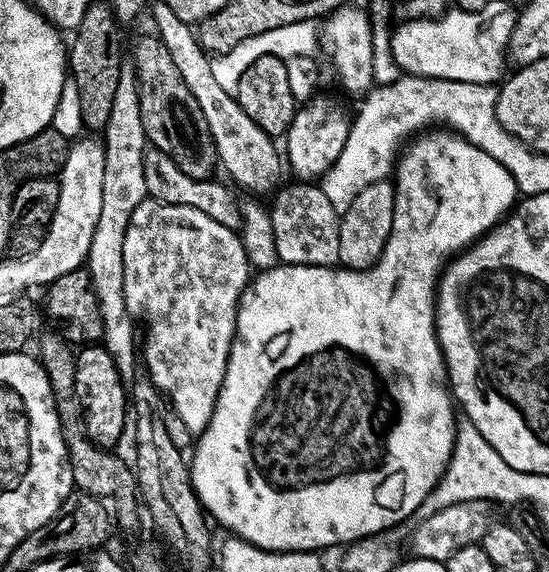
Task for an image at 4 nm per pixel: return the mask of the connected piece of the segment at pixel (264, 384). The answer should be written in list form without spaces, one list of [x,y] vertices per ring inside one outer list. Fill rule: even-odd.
[[[439,128],[433,134],[421,133],[421,138],[413,137],[412,143],[408,146],[408,151],[399,155],[398,161],[394,166],[394,185],[396,188],[396,199],[394,200],[394,220],[392,221],[392,230],[388,233],[386,244],[382,248],[380,258],[374,265],[369,266],[367,270],[350,270],[347,268],[337,268],[336,266],[291,266],[277,264],[261,269],[260,274],[251,279],[248,285],[245,286],[243,294],[240,296],[240,306],[236,310],[236,336],[232,339],[232,347],[230,348],[230,356],[226,364],[226,376],[222,380],[222,388],[216,397],[214,404],[214,412],[210,416],[210,420],[206,424],[204,431],[195,439],[196,451],[193,452],[192,458],[190,454],[190,473],[192,475],[192,486],[196,489],[196,497],[200,500],[200,505],[209,515],[211,513],[222,525],[228,529],[237,538],[243,538],[250,545],[256,546],[258,549],[266,551],[295,551],[295,552],[323,552],[327,546],[340,546],[359,542],[362,538],[371,538],[373,536],[383,535],[384,530],[388,530],[391,526],[396,526],[399,522],[409,521],[413,517],[408,510],[408,494],[416,494],[416,492],[431,492],[440,481],[444,474],[444,469],[448,466],[448,460],[452,455],[452,441],[456,438],[456,423],[457,419],[452,418],[452,406],[454,410],[454,399],[450,393],[449,387],[446,385],[446,367],[444,365],[444,355],[440,352],[440,342],[436,339],[436,315],[434,313],[434,295],[436,292],[436,284],[440,277],[442,267],[455,255],[457,252],[470,246],[476,239],[487,234],[501,218],[507,215],[512,209],[518,198],[516,181],[510,176],[510,172],[506,168],[502,168],[502,164],[498,160],[494,160],[494,156],[490,156],[486,152],[482,152],[482,148],[478,148],[474,144],[467,142],[465,138],[455,132],[449,132],[447,129]],[[408,238],[412,238],[414,242],[420,242],[420,248],[424,250],[426,258],[418,264],[418,268],[414,270],[414,274],[408,278]]]

